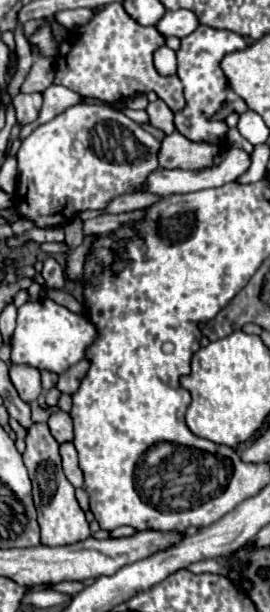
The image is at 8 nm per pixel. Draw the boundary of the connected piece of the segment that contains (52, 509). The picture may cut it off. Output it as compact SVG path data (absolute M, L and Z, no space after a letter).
M46 422L34 424L28 430L24 464L26 464L30 480L32 480L32 496L34 496L34 504L38 510L42 544L44 546L64 546L64 544L82 542L84 538L88 538L90 536L88 522L86 522L84 512L80 510L80 506L74 498L74 486L66 480L66 476L62 472L58 442L52 438Z

